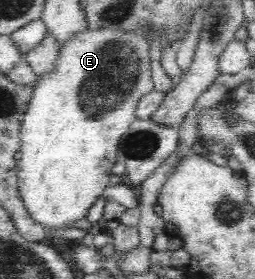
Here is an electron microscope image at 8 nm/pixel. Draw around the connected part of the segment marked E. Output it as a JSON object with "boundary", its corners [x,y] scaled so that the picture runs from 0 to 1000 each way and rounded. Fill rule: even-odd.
{"boundary":[[[384,97],[314,111],[306,125],[282,125],[282,140],[267,140],[243,168],[231,168],[227,211],[220,211],[220,240],[204,254],[188,254],[180,269],[149,276],[129,301],[125,348],[110,369],[98,427],[86,441],[78,498],[86,563],[67,577],[67,667],[78,706],[94,724],[102,756],[118,767],[141,799],[192,835],[204,821],[290,821],[290,796],[329,785],[345,771],[345,749],[369,735],[400,706],[408,681],[431,667],[427,631],[439,624],[439,599],[455,584],[459,541],[475,495],[502,470],[510,444],[533,434],[533,380],[549,355],[573,337],[604,323],[600,283],[584,208],[584,151],[545,118],[545,111],[486,111],[471,100]]]}

